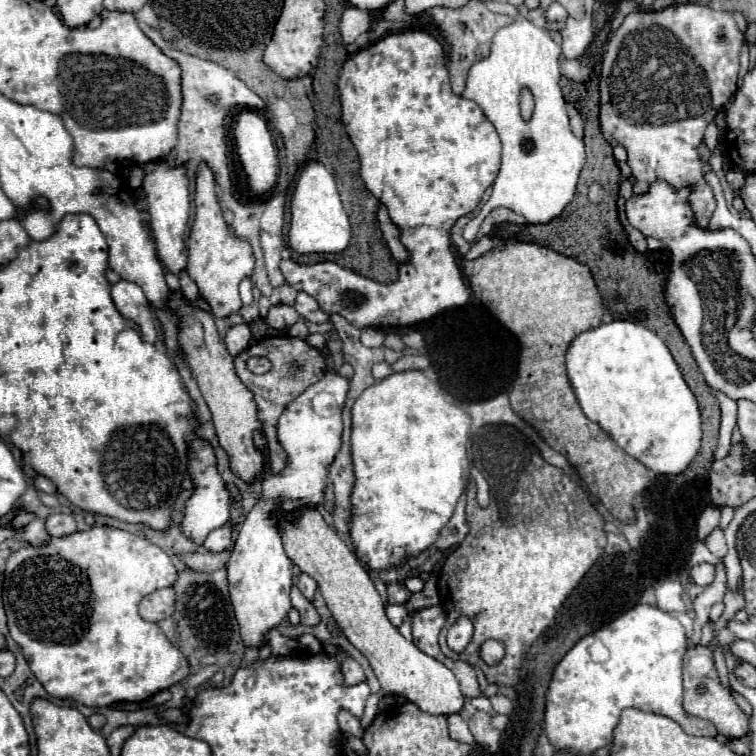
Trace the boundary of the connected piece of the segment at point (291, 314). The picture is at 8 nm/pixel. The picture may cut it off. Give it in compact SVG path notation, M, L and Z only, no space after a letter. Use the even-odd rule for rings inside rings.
M272 305L268 315L266 315L266 323L272 329L288 329L290 325L294 325L300 319L300 315L294 311L294 307L290 305Z

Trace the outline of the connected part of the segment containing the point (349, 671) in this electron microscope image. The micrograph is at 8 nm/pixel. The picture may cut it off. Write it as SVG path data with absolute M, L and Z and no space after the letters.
M346 659L342 663L342 673L344 673L344 684L347 686L355 685L366 680L366 675L359 663L356 663L354 659Z

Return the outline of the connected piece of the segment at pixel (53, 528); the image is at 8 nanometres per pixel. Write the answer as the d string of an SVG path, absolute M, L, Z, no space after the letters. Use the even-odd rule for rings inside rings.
M52 513L46 519L46 529L50 535L54 537L62 537L62 535L70 535L76 531L76 521L72 515L66 513Z

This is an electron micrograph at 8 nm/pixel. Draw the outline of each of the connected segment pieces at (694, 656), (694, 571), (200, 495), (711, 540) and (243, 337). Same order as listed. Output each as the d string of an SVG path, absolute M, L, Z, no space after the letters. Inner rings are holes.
M690 647L684 659L684 699L683 708L686 713L702 717L710 721L718 733L722 733L728 739L740 739L748 733L748 717L744 711L736 705L734 697L728 689L724 689L718 681L713 653L708 647Z
M700 563L700 565L696 565L696 567L690 569L692 581L696 585L702 585L702 587L706 587L706 585L710 585L714 581L714 573L716 573L716 567L708 565L708 563Z
M198 437L192 439L190 443L192 447L192 453L196 451L196 457L190 459L190 475L194 479L194 485L196 485L196 491L194 495L186 501L186 517L182 521L182 531L188 539L192 539L194 543L204 543L204 539L208 537L210 531L222 527L228 523L230 519L230 503L232 503L232 497L230 493L226 491L224 487L224 481L216 469L216 455L214 455L214 449L208 441L200 441Z
M716 527L708 537L706 537L706 547L714 553L714 555L718 555L718 557L724 557L726 555L726 541L724 541L724 535L722 535L722 529L720 527Z
M246 323L230 327L230 331L224 337L224 343L226 343L230 355L238 355L240 351L244 351L250 345L250 337L252 337L250 327Z

